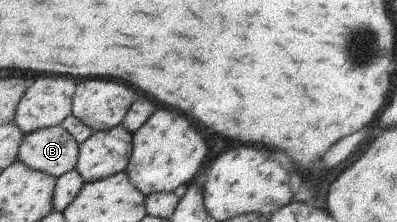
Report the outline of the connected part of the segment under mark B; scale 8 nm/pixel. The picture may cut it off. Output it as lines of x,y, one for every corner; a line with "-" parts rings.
62,125
40,129
24,137
19,160
32,169
59,178
77,169
79,144

